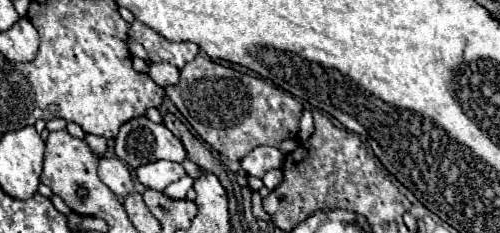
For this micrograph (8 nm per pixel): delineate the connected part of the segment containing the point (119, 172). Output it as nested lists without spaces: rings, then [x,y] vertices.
[[[101,158],[99,178],[117,196],[127,196],[127,194],[133,192],[133,180],[131,180],[129,168],[119,158]]]

